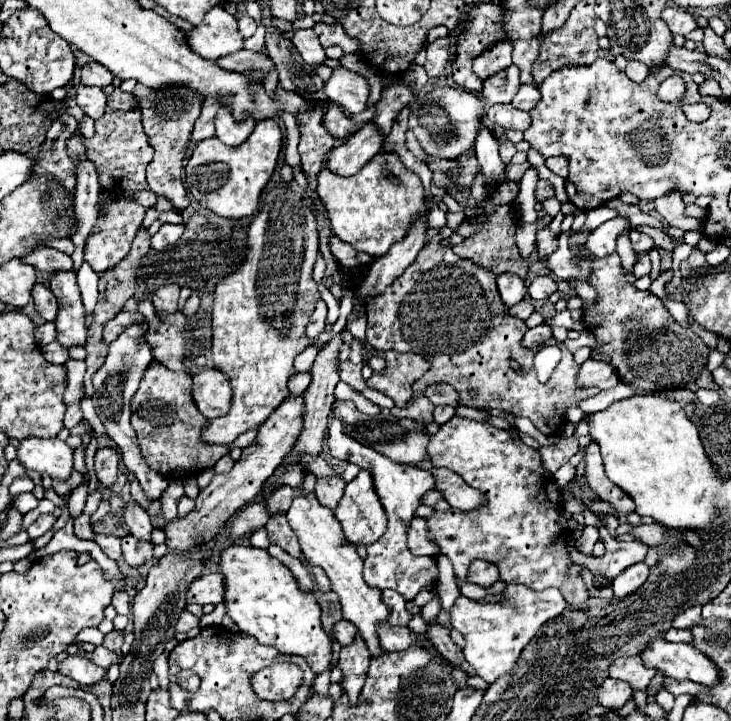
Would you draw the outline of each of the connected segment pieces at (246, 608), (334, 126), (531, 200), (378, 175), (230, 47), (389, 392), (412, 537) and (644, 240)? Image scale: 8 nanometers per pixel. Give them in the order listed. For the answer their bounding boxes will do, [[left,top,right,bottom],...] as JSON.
[[217,545,331,675],[323,103,353,137],[515,167,539,223],[317,151,425,257],[185,7,243,61],[367,353,431,407],[407,519,437,555],[629,229,655,251]]

